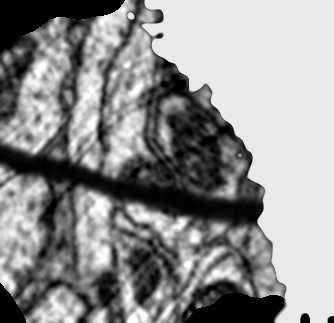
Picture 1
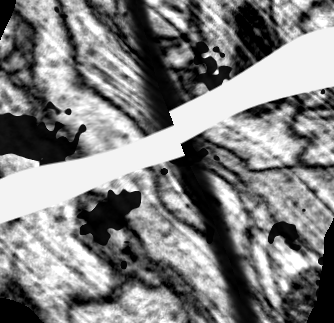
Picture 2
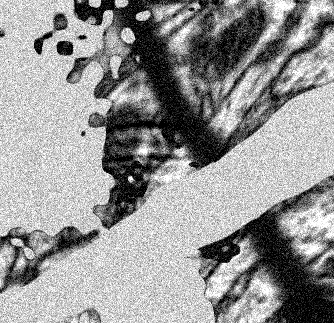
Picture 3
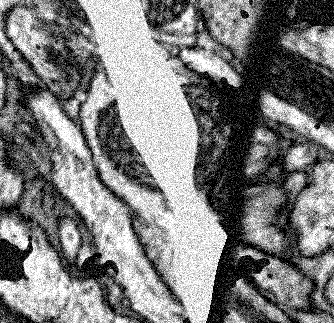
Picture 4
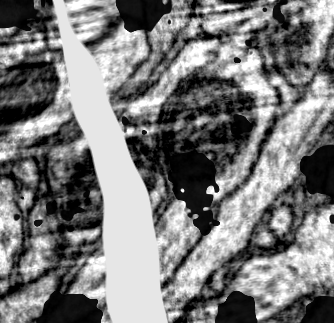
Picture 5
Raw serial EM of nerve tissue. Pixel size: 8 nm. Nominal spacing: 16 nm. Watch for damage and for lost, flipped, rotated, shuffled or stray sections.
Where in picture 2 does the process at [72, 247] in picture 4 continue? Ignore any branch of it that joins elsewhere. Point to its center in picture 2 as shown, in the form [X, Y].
[115, 237]

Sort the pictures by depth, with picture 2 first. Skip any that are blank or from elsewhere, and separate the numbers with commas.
2, 3, 1, 5, 4

